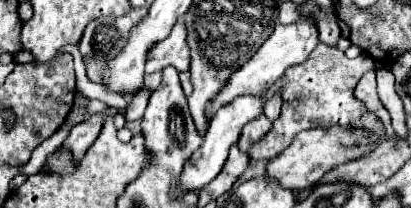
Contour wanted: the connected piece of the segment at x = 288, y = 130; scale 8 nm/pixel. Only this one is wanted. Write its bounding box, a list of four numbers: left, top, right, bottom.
[249,43,373,159]

